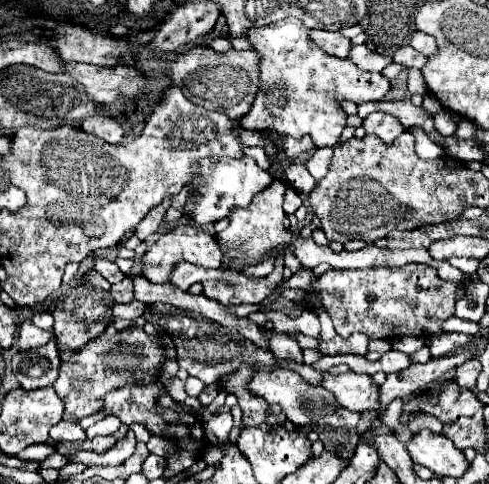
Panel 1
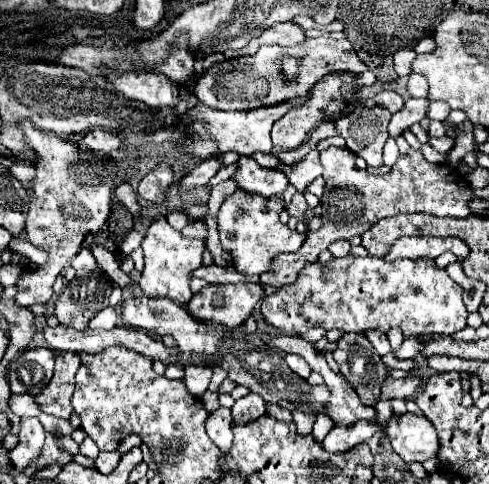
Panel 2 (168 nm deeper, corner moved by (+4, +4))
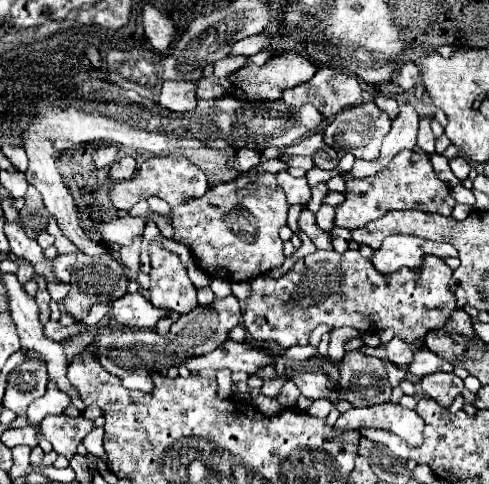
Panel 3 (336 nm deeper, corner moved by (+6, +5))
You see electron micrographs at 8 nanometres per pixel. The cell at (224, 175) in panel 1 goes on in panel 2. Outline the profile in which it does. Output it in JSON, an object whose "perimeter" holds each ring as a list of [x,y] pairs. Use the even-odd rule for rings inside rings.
{"perimeter":[[[242,157],[238,159],[238,173],[234,177],[238,185],[246,191],[256,191],[262,193],[264,197],[274,197],[274,195],[284,195],[286,187],[290,185],[286,173],[280,169],[266,169],[256,165],[254,159]]]}

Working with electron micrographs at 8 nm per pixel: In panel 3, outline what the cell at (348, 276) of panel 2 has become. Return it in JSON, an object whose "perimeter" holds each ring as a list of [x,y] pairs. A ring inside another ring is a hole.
{"perimeter":[[[316,250],[300,258],[292,266],[292,270],[278,280],[266,274],[250,280],[252,296],[248,296],[246,300],[244,326],[254,340],[260,340],[260,342],[274,340],[284,348],[290,348],[296,344],[306,346],[310,332],[318,324],[328,324],[330,328],[352,326],[362,332],[391,328],[402,340],[416,340],[416,336],[424,336],[430,330],[444,328],[452,312],[456,310],[456,294],[450,290],[450,278],[452,278],[452,270],[444,264],[444,260],[430,254],[424,256],[424,262],[420,268],[400,268],[398,272],[384,276],[374,268],[374,264],[368,258],[362,258],[358,250],[346,250],[344,254],[334,250],[332,252]]]}

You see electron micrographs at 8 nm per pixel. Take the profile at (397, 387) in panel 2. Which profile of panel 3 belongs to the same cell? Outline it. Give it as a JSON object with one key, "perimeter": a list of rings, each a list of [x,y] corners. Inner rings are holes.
{"perimeter":[[[428,374],[422,380],[418,380],[420,390],[434,398],[440,400],[440,404],[452,404],[452,400],[462,392],[464,382],[454,374]]]}

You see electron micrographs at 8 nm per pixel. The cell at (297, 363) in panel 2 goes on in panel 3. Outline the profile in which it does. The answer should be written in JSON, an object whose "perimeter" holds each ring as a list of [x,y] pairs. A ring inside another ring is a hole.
{"perimeter":[[[298,370],[292,376],[292,382],[300,388],[300,392],[308,398],[326,398],[328,388],[332,386],[332,382],[322,374],[322,372],[306,372],[306,370]]]}

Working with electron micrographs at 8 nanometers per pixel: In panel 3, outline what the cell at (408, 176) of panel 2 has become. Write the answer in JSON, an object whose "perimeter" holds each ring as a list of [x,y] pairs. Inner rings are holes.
{"perimeter":[[[402,150],[394,156],[388,168],[384,168],[376,176],[368,178],[354,178],[346,172],[342,172],[342,178],[346,182],[346,192],[344,202],[338,204],[336,210],[336,226],[346,228],[346,230],[356,230],[362,228],[364,224],[378,220],[380,216],[388,214],[390,210],[406,210],[406,208],[416,208],[422,212],[436,212],[442,216],[452,216],[452,210],[456,206],[456,200],[450,194],[450,188],[438,178],[434,172],[430,160],[424,154],[418,154],[414,150]]]}

